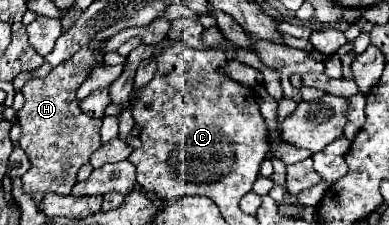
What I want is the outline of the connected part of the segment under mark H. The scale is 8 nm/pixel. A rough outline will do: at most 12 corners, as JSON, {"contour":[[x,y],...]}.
{"contour":[[81,47],[21,89],[21,177],[33,201],[69,195],[101,145],[101,119],[75,91],[93,55]]}

